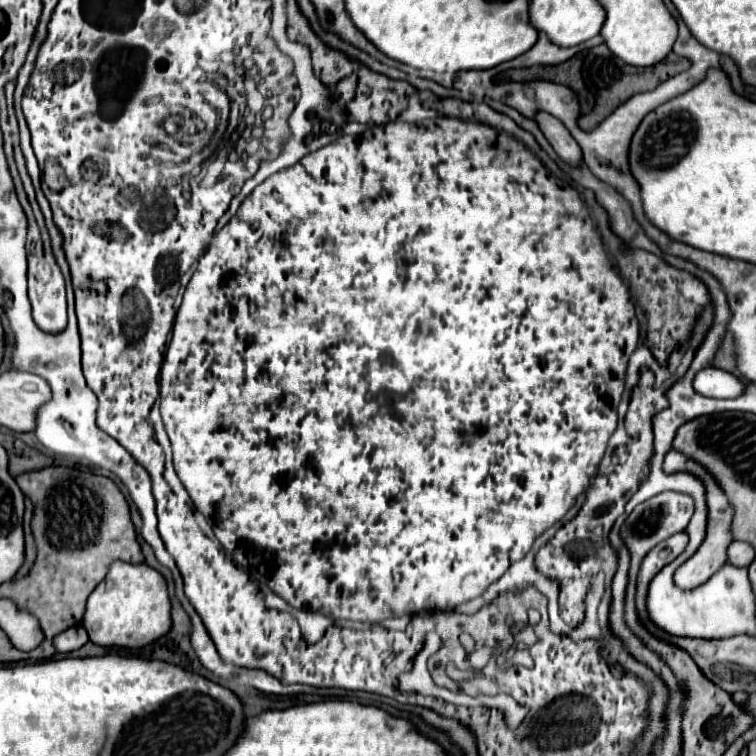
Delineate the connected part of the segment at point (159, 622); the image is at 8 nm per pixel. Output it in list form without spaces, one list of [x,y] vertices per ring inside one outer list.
[[[115,561],[107,577],[89,595],[83,627],[95,645],[103,647],[145,647],[171,629],[171,601],[165,577],[147,563],[133,565]]]

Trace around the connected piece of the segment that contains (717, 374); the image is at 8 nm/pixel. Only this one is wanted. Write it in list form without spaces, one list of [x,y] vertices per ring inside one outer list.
[[[707,367],[699,371],[693,383],[695,391],[715,399],[735,399],[739,397],[739,393],[743,393],[743,389],[747,389],[747,385],[739,377],[717,367]]]

